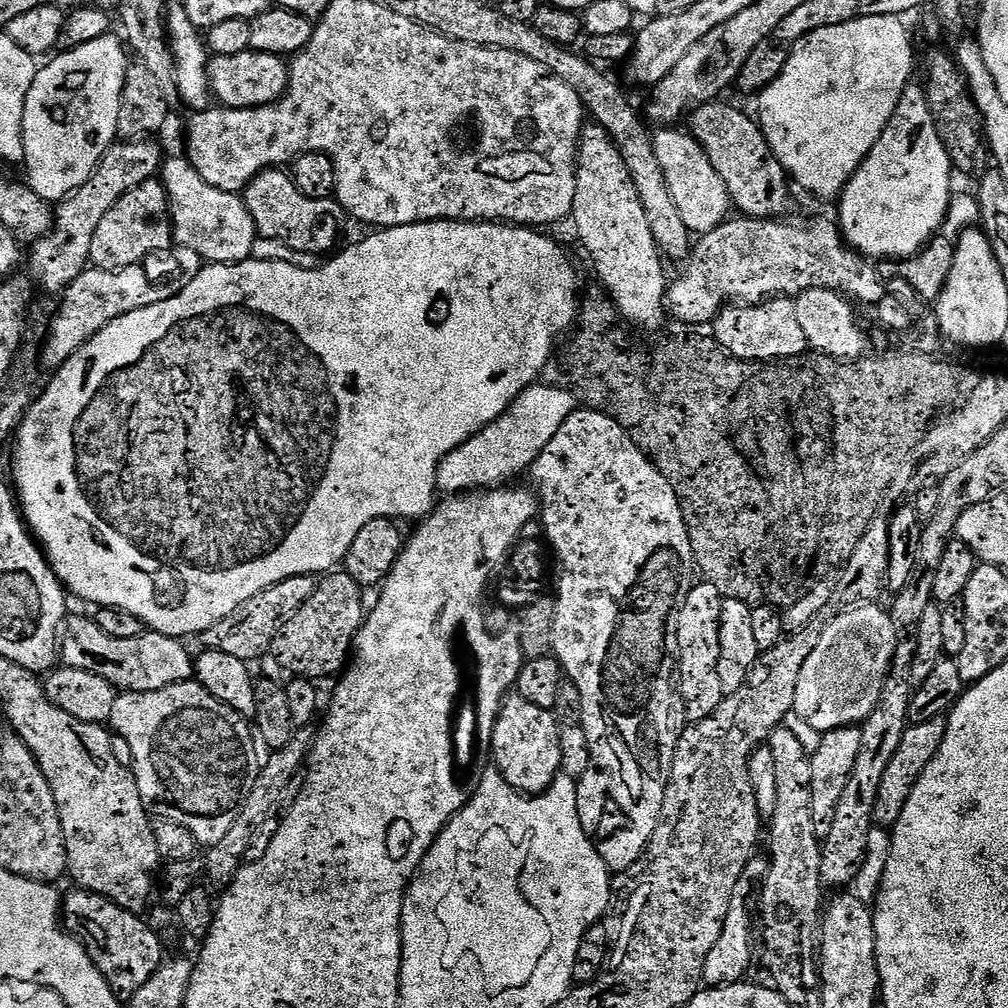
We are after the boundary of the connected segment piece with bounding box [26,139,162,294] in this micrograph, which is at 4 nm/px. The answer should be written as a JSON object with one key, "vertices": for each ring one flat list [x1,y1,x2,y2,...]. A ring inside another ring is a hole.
{"vertices":[[142,139,135,142,117,142,113,144,108,153,100,159,100,165,97,166,94,175,84,183,83,187,55,205,55,224,52,231,32,244,30,248,32,253,29,256,27,253,26,256,26,268,28,264,33,278,46,291,56,292,56,294,63,293,64,289,69,288,86,271,90,264,88,259,90,242,94,242,94,230,98,230,98,222,102,222,102,218,106,218,106,214,114,206,114,202,118,202,118,198,122,198,130,190,142,186,142,182,153,179,161,171,162,157,160,158,160,148,152,143,156,142]]}

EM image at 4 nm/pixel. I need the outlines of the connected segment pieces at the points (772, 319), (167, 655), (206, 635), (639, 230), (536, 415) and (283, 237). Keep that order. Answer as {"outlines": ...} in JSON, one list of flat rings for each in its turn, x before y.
{"outlines":[[[773,298,751,306,725,306,716,315,710,332,715,343,721,344,728,355,735,353,740,353,740,356,756,357,783,355,790,358,803,356,809,351,808,339,806,334,802,334,802,325,798,322,798,310,795,303,788,298]],[[72,614,62,628,60,656,67,667,100,675,120,692,162,690,166,686,193,679,193,653,188,653,177,637,164,636,161,632,151,630,145,633,145,636,111,636,94,621]],[[315,575,295,576,262,590,262,594,254,594,254,598,242,602,242,606,238,606,234,614,226,614,226,618,214,622,214,626,202,633,203,647,210,651,232,654,245,662,253,662,259,656,267,657,274,638,282,630,284,623,307,602,310,594,314,594,317,583]],[[588,126,583,129,576,153,576,189,570,220,576,223,576,236,588,251,596,267,597,278,612,295,615,310,627,323,643,323,647,330,658,327,664,316,666,318,666,293,670,285,667,279,664,281,664,264,660,261,662,250,656,244,650,222,646,222,646,210,642,210,640,195,630,178,630,170,605,128]],[[545,382,532,384,494,422,470,437,462,446,451,451,438,464,437,489,447,495,487,490,531,469,533,462,544,452,551,438,558,434,562,423,579,409,571,389,548,386]],[[287,171,259,172,244,187,242,197,256,223,257,233,263,239,279,240,281,244,309,254,331,253,337,247,335,244,340,240,340,216,342,217,339,203,335,199,306,198,296,189,296,181]]]}

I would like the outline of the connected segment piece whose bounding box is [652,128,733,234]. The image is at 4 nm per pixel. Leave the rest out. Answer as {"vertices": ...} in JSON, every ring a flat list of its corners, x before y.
{"vertices":[[660,128,653,133,652,149,657,155,658,164,666,177,667,189,674,199,682,222,686,222,689,233,703,234,714,230,719,224,729,219,728,208,733,202,728,196,726,182,710,166,710,158,702,150,702,146,691,134,676,131,676,128]]}

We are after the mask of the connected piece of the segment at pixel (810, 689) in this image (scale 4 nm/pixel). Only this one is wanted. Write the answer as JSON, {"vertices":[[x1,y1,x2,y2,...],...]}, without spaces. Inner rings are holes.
{"vertices":[[875,603,851,607,830,622,814,654,798,674,794,716,816,734,863,725,876,709,896,650,896,627,887,611]]}

